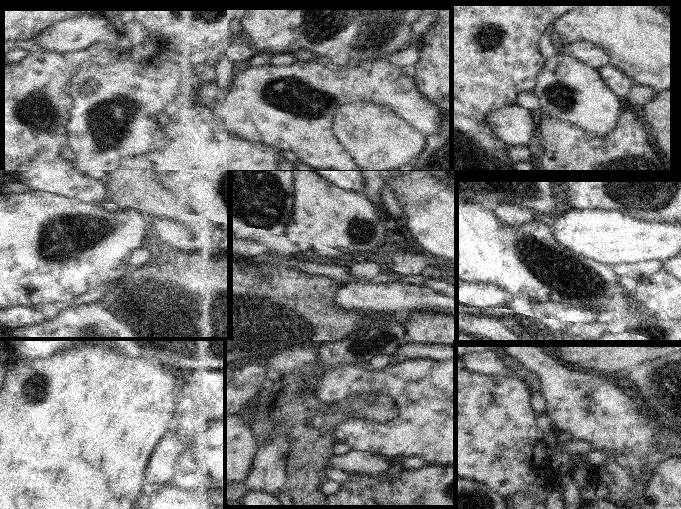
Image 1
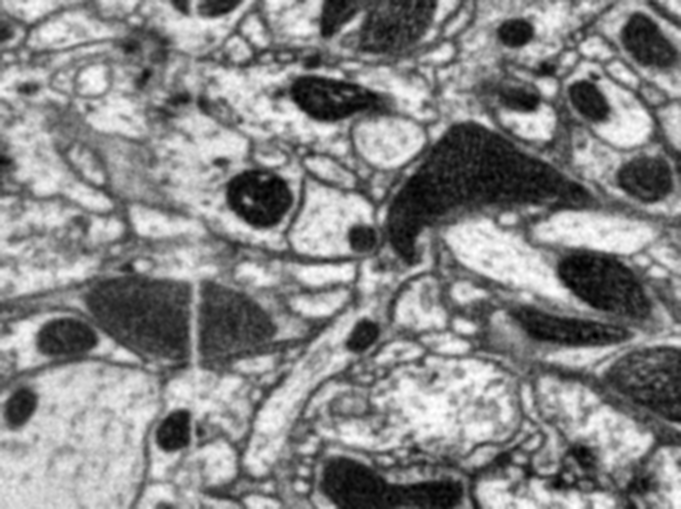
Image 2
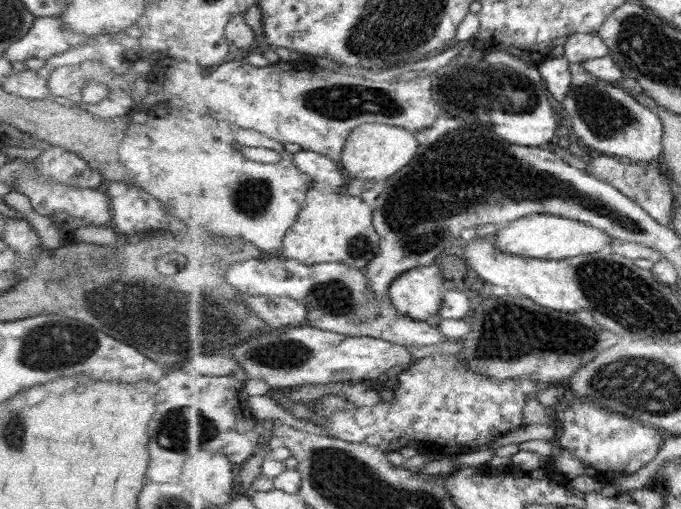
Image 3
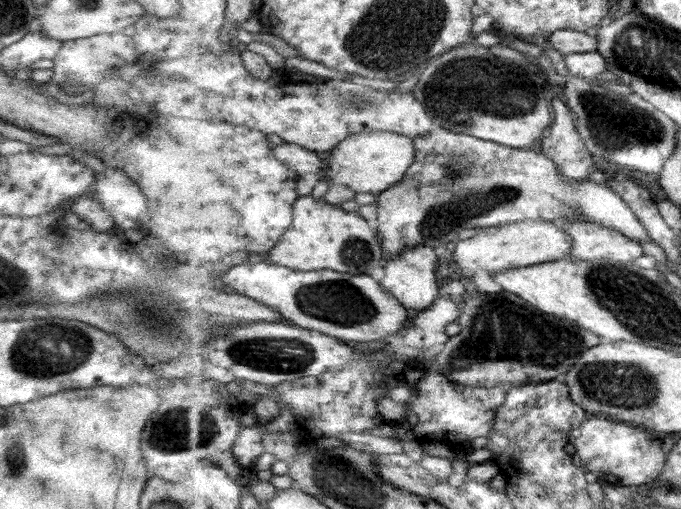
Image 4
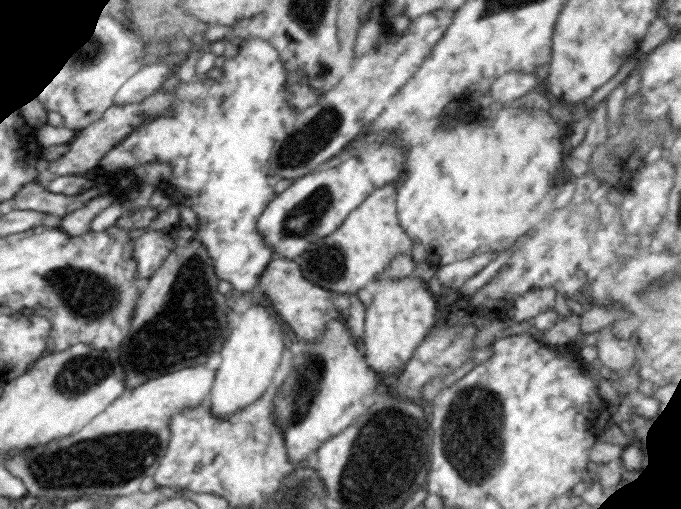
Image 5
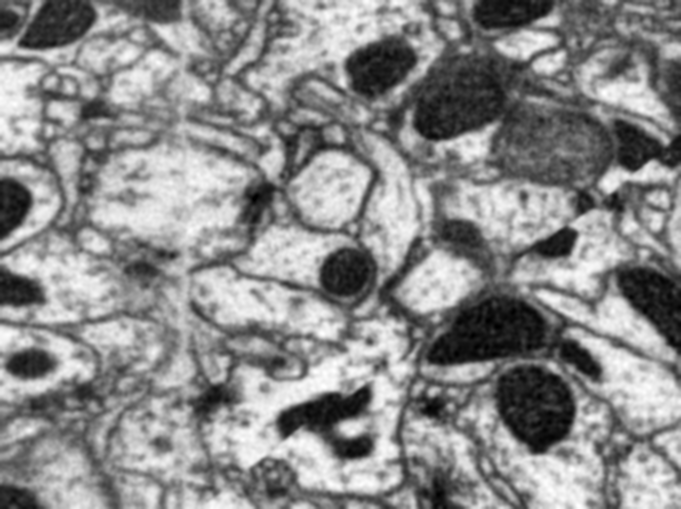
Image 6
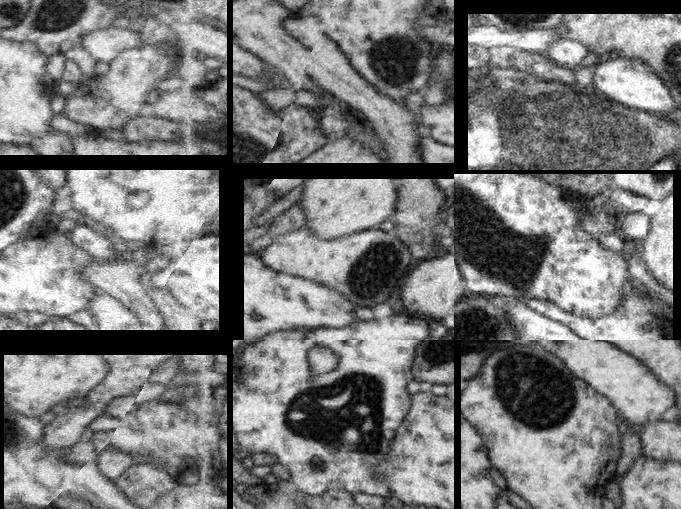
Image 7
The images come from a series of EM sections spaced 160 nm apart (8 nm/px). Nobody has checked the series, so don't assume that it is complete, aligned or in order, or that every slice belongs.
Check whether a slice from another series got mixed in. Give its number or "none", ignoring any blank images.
none

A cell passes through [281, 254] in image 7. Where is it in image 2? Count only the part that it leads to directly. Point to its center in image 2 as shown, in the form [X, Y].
[334, 225]

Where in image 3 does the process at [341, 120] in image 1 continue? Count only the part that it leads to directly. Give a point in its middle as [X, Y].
[375, 152]

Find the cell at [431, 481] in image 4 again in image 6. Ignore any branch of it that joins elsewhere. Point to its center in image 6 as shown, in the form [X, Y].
[337, 425]

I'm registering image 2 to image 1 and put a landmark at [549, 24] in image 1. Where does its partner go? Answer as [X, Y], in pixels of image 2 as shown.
[574, 22]

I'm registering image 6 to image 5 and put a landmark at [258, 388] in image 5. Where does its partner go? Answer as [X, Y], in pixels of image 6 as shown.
[486, 242]

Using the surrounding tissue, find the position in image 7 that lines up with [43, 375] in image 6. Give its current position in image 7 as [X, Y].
[51, 392]

